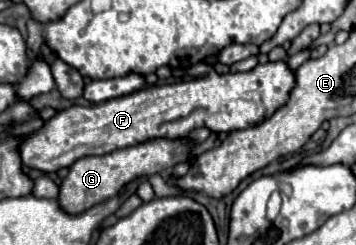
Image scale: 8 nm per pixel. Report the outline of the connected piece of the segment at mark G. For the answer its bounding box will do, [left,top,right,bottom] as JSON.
[59,139,189,215]

